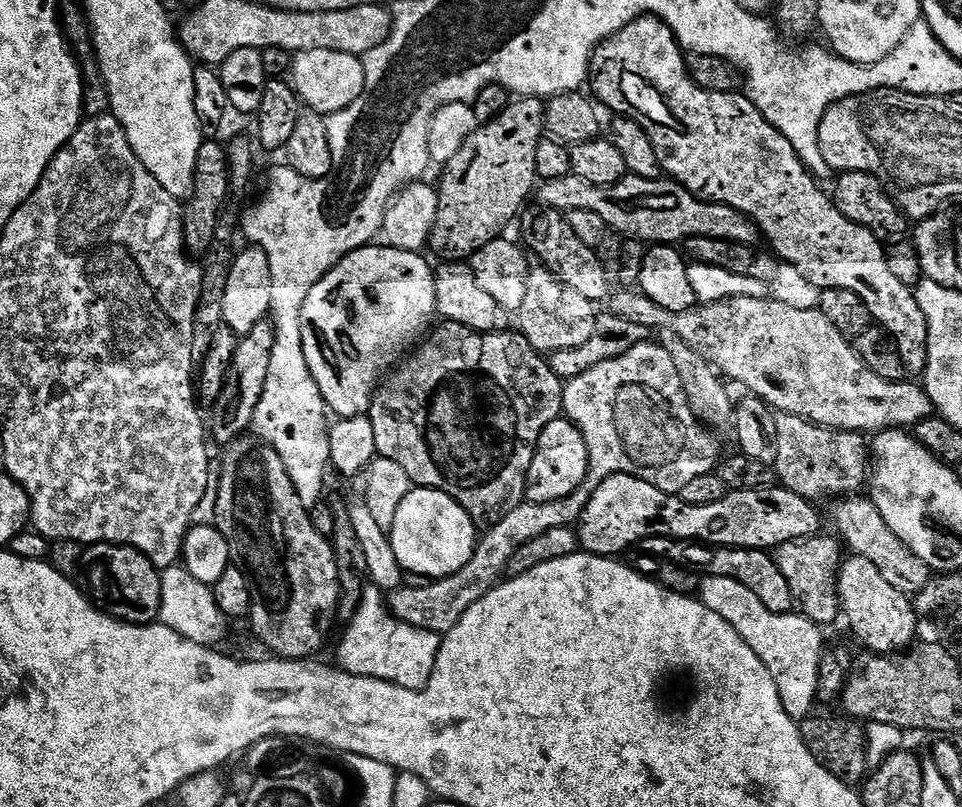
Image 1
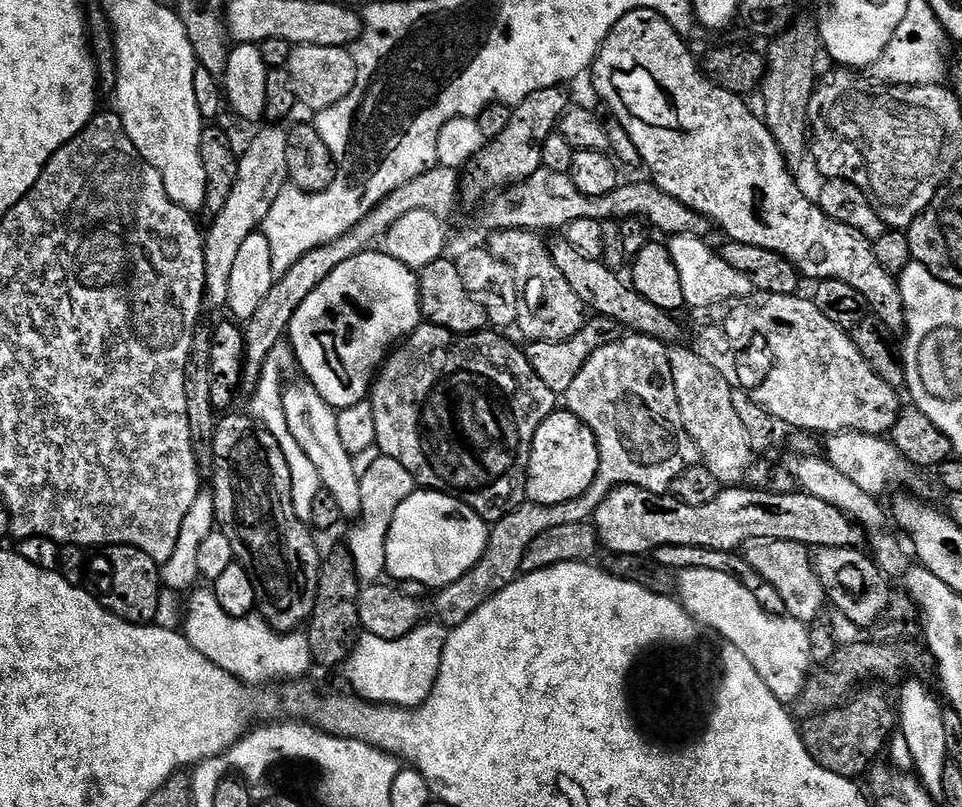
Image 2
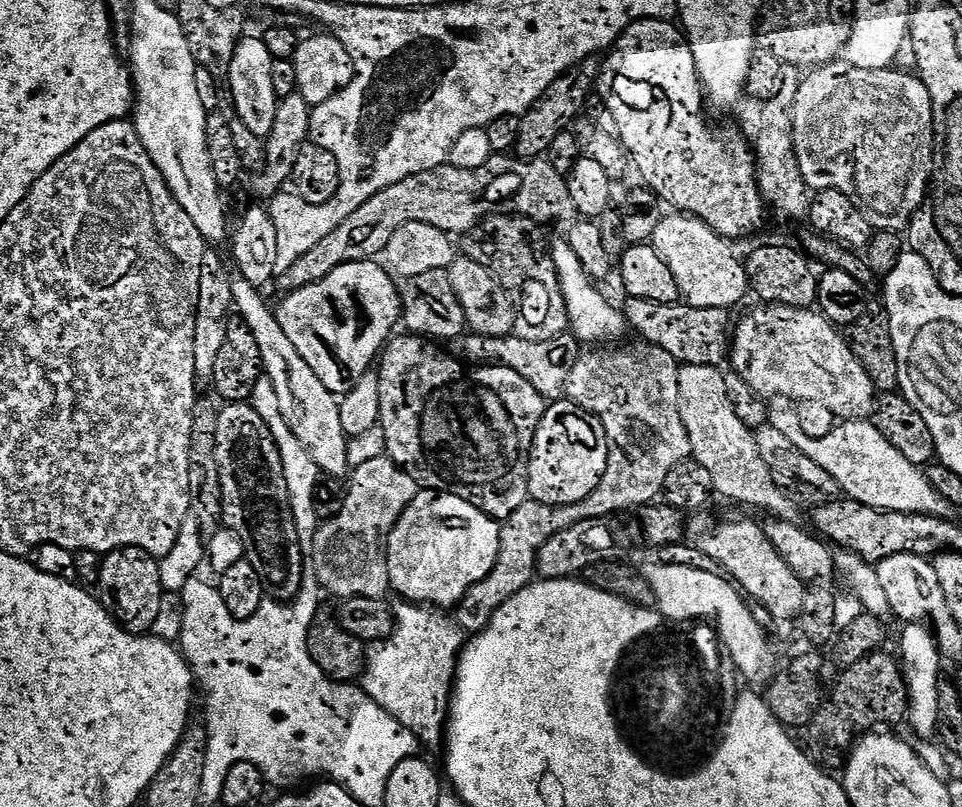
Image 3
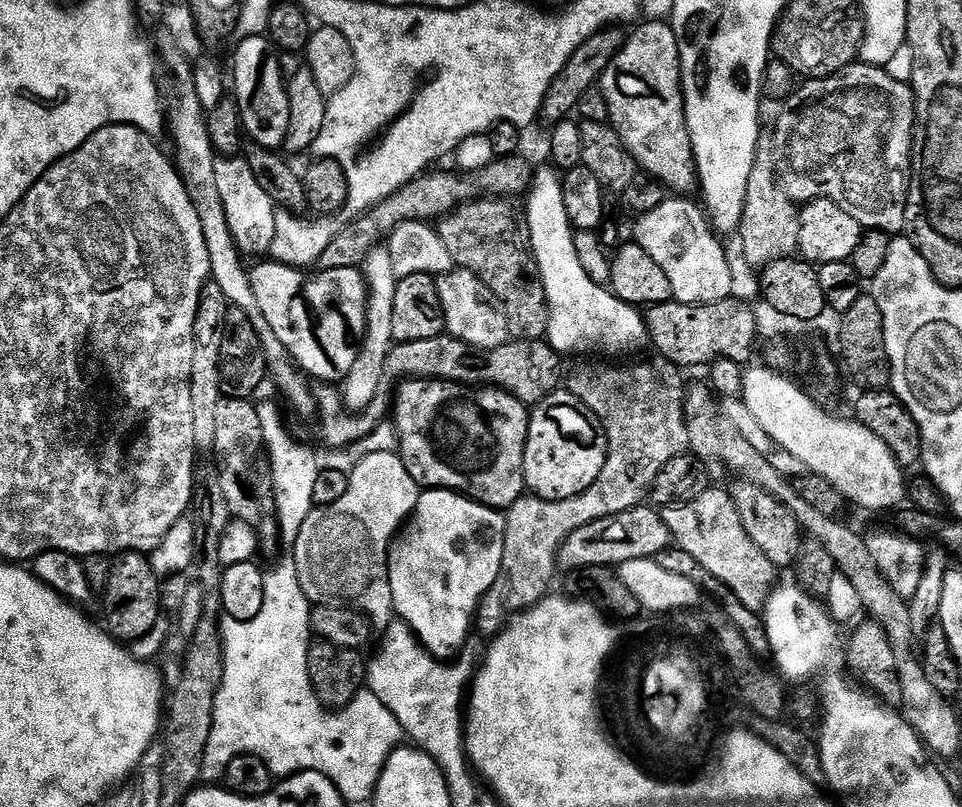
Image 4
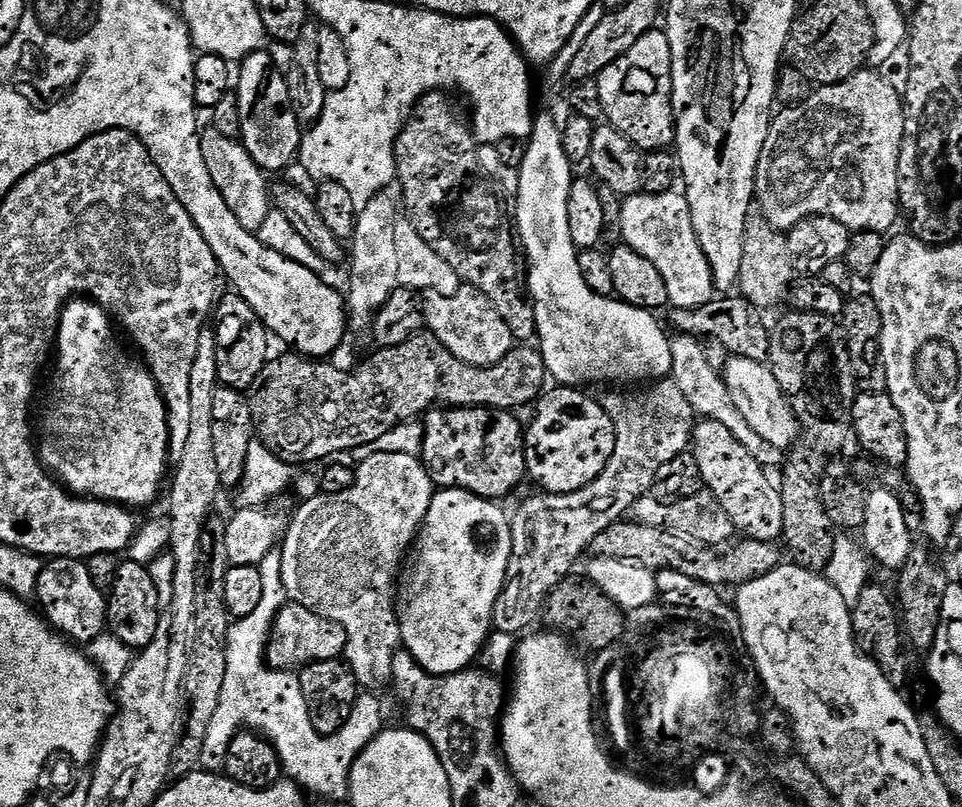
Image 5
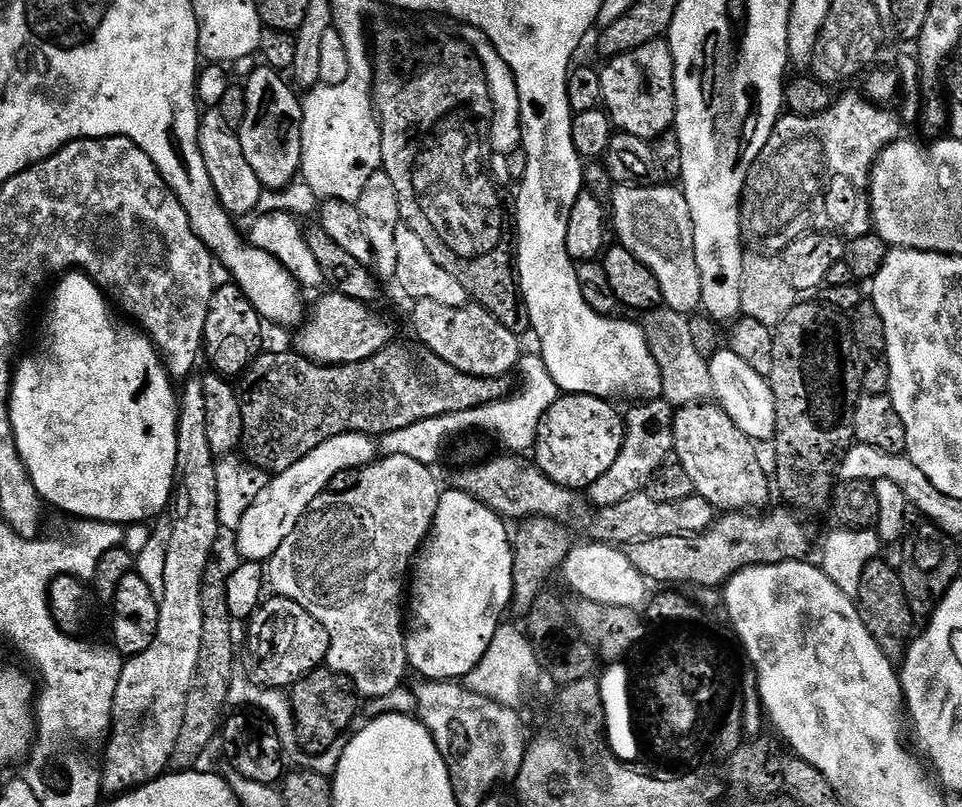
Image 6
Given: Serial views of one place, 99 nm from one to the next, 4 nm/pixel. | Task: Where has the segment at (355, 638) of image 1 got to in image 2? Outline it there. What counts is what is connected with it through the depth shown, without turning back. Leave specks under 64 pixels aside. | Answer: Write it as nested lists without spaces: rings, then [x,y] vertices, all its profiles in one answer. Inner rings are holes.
[[[421,622],[410,634],[397,640],[386,640],[364,634],[342,665],[353,693],[371,704],[391,704],[393,708],[421,708],[436,685],[442,654],[449,629],[439,622]]]

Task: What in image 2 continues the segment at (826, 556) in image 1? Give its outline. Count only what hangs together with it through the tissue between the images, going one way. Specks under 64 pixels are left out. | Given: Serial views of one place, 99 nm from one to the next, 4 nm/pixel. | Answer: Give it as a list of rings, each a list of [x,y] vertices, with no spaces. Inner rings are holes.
[[[757,540],[746,548],[748,565],[766,582],[778,590],[782,602],[786,602],[786,613],[792,619],[811,626],[816,620],[821,619],[824,606],[826,607],[825,590],[813,564],[813,553],[808,545],[798,542],[782,542],[781,540]]]

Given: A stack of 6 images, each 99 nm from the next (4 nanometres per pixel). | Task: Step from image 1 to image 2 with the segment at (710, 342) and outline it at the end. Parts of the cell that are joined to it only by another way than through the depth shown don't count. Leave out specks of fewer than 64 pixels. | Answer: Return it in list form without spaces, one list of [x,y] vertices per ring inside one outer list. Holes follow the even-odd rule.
[[[753,291],[751,296],[741,300],[691,309],[690,348],[706,363],[717,367],[733,389],[748,392],[758,406],[764,407],[789,429],[800,428],[796,430],[804,434],[861,432],[879,437],[891,433],[902,409],[901,393],[870,370],[866,358],[858,354],[858,346],[854,346],[851,335],[834,326],[834,322],[818,310],[815,299],[803,300],[802,297],[800,294],[787,296]]]

